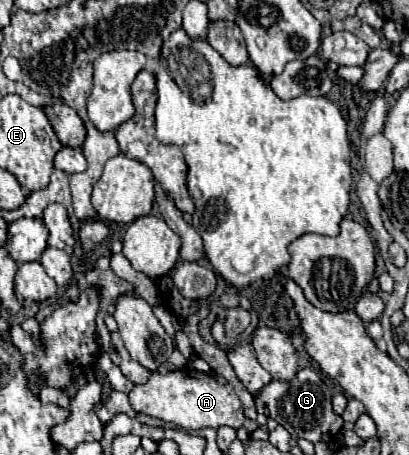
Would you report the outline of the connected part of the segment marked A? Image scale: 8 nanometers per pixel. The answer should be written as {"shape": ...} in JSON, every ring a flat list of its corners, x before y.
{"shape":[[180,368,172,372,152,372,146,384,134,386,128,394,130,404,138,414,154,416,176,424,186,430,200,430,200,428,220,428,230,426,238,430,244,422,244,408,230,384,220,384,214,376,198,372,194,368]]}

